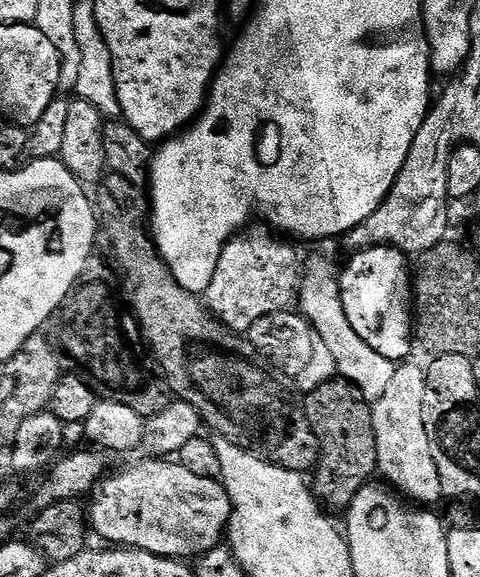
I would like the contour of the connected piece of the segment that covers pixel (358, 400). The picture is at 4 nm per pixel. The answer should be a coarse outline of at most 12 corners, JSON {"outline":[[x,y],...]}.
{"outline":[[341,376],[305,395],[312,489],[345,511],[378,469],[374,411]]}

